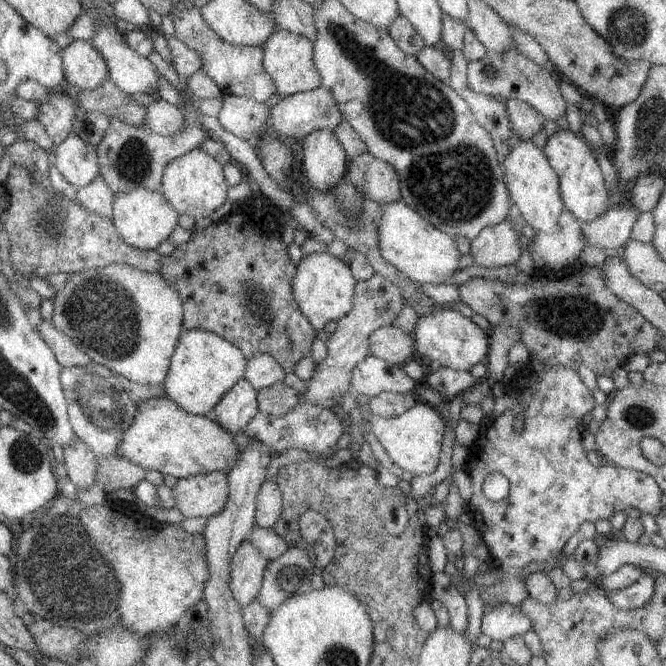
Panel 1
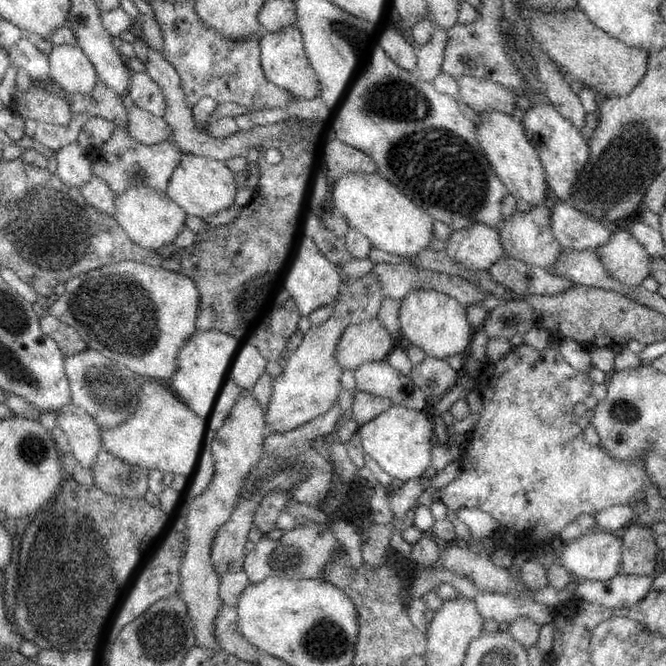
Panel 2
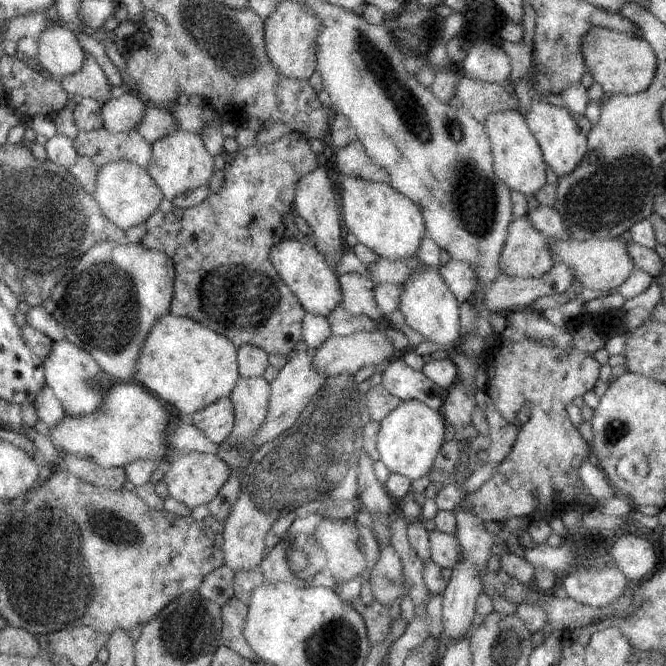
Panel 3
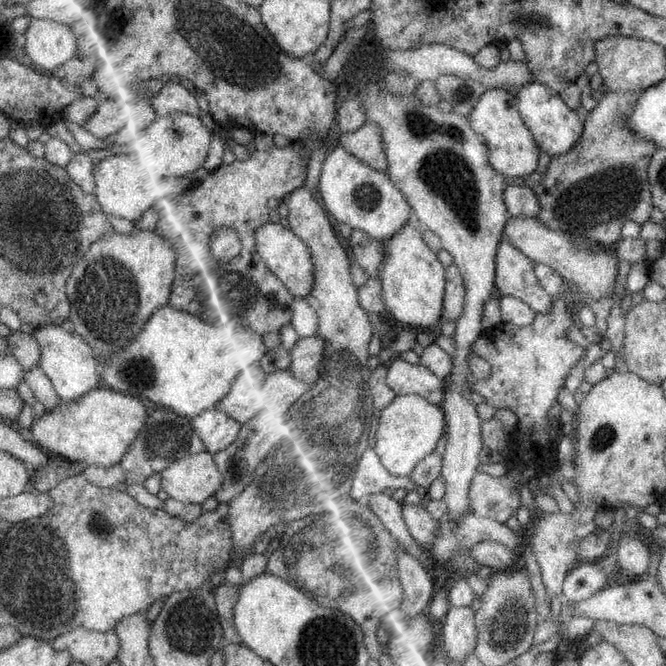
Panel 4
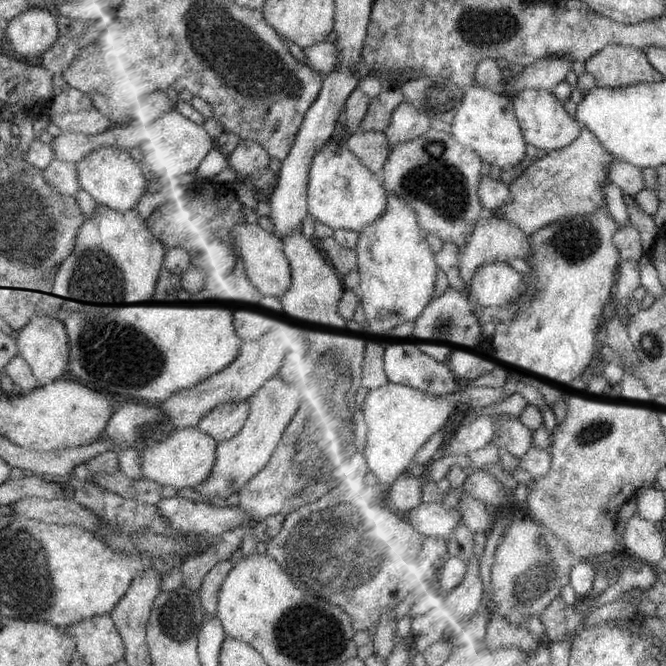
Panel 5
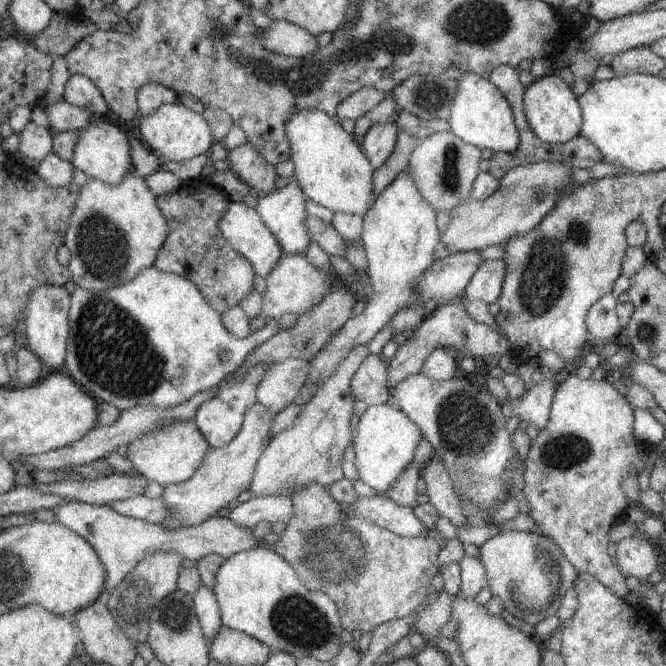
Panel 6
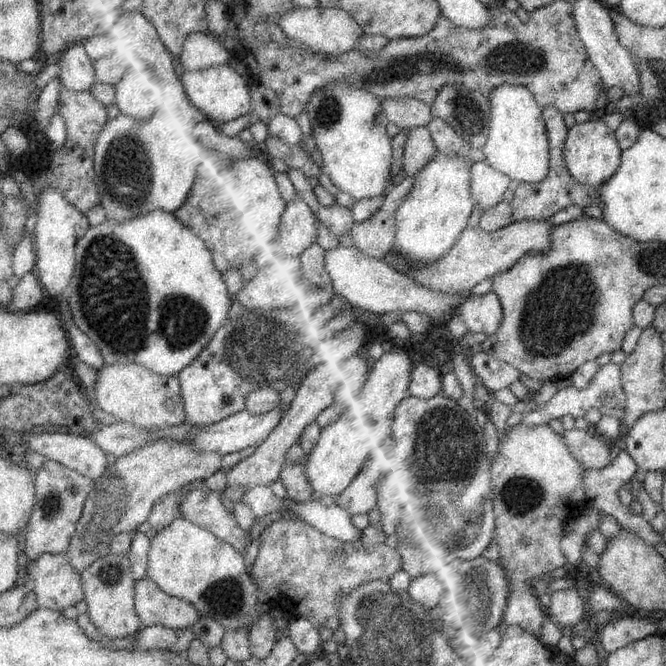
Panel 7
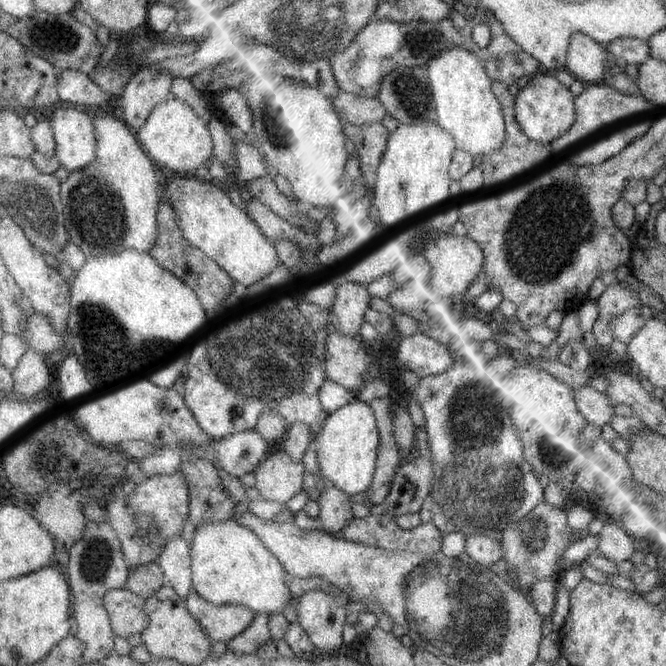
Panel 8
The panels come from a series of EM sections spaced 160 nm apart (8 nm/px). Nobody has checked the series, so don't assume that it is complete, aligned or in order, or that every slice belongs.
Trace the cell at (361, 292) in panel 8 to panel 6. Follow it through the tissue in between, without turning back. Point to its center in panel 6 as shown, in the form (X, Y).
(373, 576)

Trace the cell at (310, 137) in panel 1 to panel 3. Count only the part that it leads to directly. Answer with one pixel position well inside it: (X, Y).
(316, 202)

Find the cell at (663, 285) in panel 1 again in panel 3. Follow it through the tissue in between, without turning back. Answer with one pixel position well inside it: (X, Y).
(597, 265)

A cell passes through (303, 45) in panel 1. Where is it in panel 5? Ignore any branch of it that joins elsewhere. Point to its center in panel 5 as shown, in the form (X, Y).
(306, 21)

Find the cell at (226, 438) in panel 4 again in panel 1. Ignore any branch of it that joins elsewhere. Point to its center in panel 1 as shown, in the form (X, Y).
(239, 405)

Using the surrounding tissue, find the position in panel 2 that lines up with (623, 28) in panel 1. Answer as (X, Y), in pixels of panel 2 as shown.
(620, 25)

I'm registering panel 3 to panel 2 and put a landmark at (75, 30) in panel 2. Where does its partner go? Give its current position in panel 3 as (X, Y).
(74, 20)

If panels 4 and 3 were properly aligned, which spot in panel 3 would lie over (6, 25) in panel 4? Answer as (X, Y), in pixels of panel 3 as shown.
(3, 20)

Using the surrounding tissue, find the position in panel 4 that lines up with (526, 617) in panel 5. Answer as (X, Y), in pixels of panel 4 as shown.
(517, 631)

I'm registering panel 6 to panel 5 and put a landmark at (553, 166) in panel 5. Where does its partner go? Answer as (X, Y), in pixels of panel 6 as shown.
(561, 165)

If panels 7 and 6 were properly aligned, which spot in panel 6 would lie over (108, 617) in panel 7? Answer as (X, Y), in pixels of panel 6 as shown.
(176, 657)

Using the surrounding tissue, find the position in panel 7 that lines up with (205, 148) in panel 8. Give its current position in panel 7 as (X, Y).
(244, 104)

